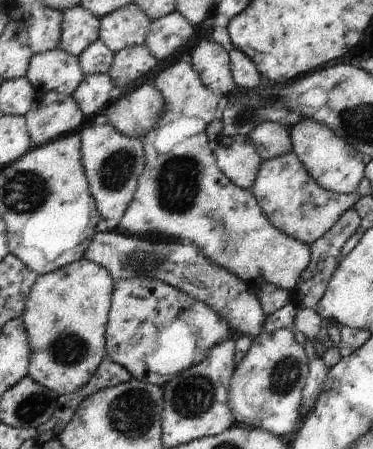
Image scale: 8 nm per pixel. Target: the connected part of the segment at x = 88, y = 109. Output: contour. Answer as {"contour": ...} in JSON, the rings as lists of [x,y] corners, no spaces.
{"contour":[[[84,74],[72,97],[84,116],[98,115],[97,112],[101,113],[104,110],[113,87],[108,74]]]}

